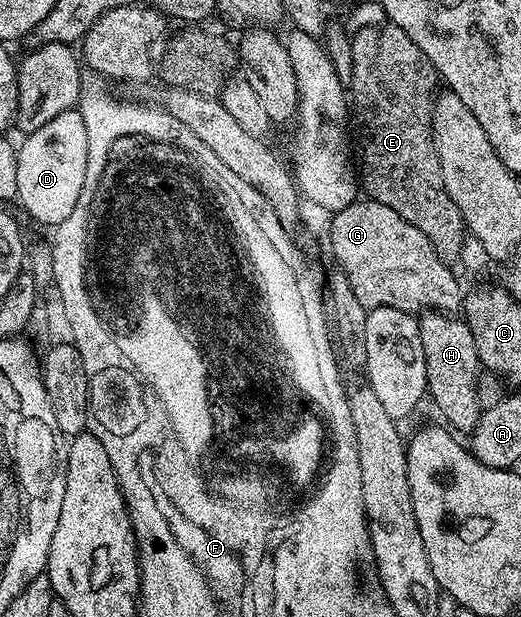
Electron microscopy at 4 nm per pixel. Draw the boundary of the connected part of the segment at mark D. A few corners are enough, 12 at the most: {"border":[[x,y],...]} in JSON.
{"border":[[77,109],[26,132],[17,203],[48,229],[77,205],[89,140]]}

